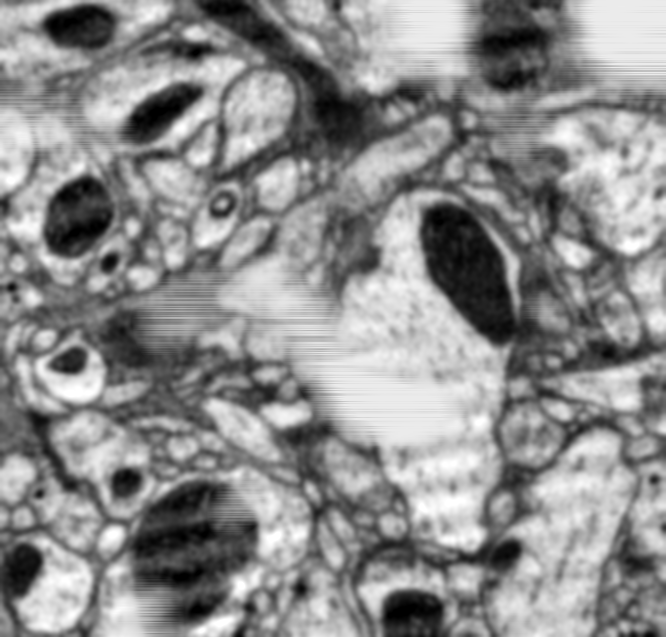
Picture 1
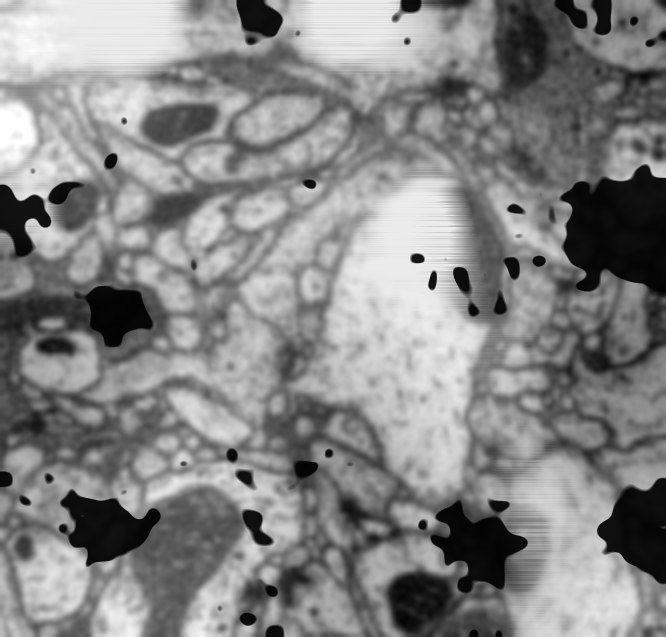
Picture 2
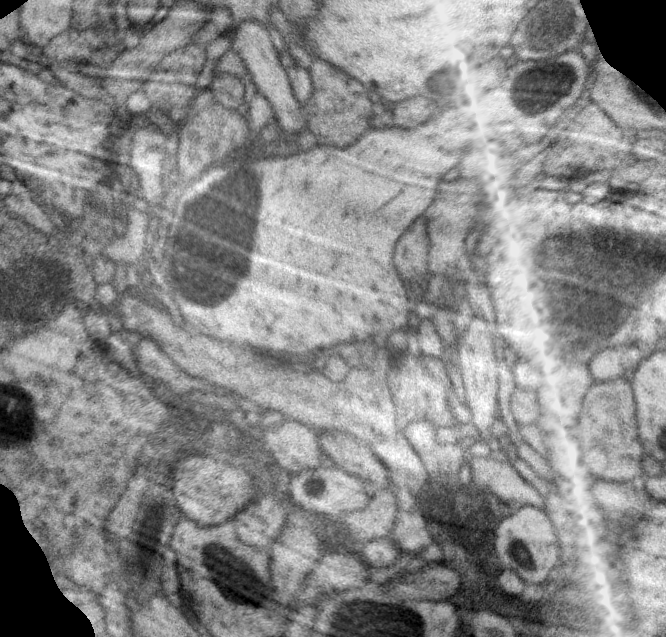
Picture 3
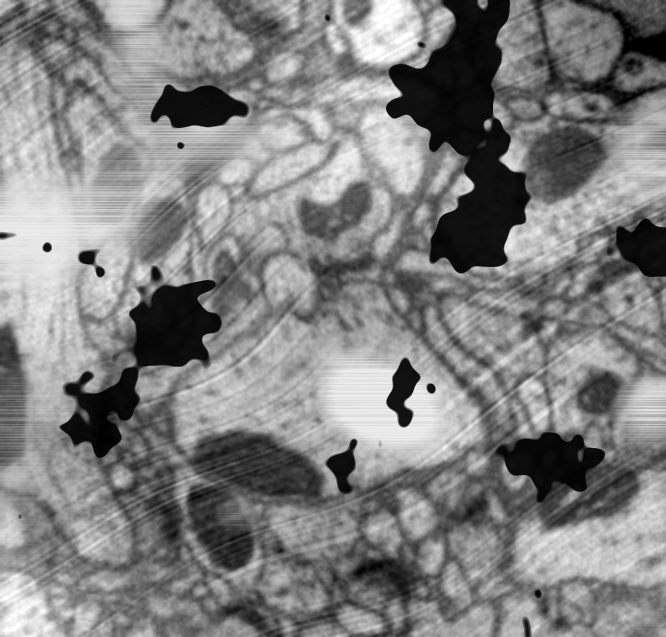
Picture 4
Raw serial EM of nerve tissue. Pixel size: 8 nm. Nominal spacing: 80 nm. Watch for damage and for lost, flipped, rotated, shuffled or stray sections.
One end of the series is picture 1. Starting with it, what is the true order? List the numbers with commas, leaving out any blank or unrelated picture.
1, 3, 2, 4

